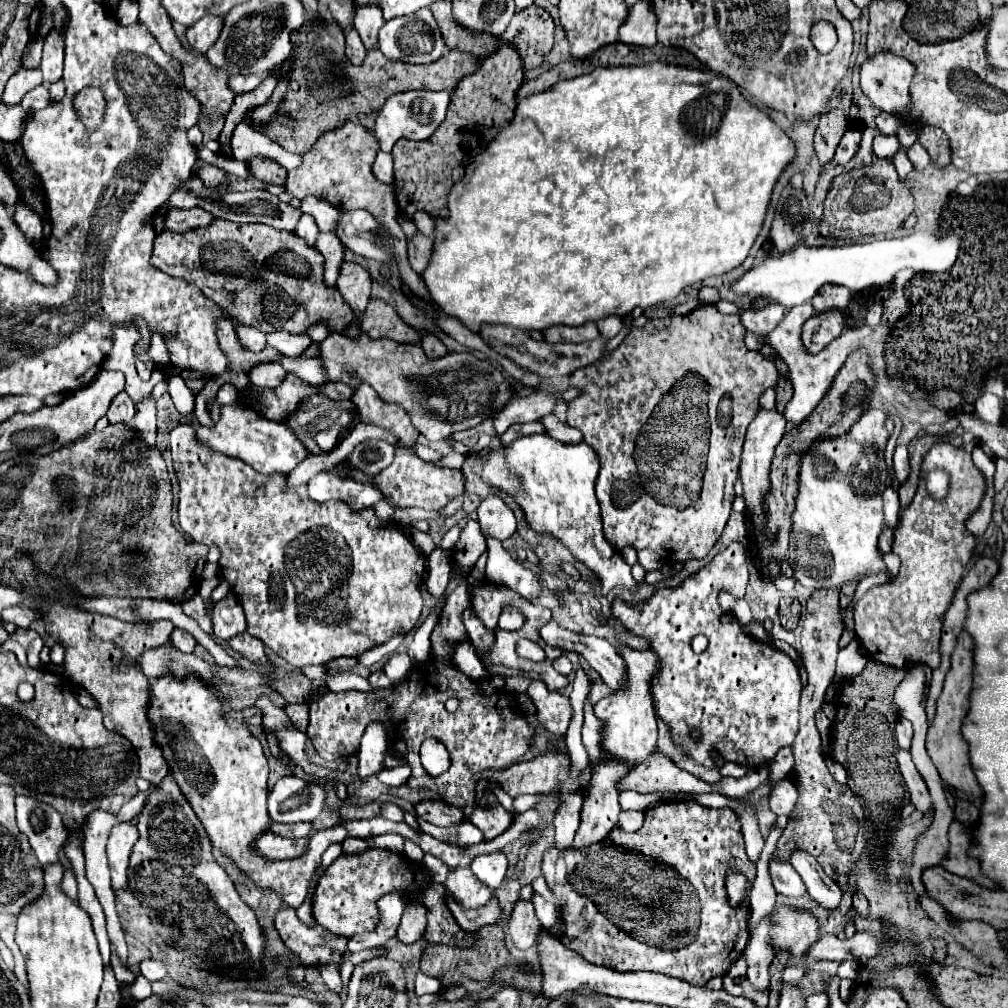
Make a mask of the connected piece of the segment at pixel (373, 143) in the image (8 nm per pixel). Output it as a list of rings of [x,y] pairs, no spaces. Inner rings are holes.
[[[346,122],[342,128],[336,128],[336,130],[322,134],[316,140],[316,144],[310,148],[310,152],[302,154],[304,164],[300,168],[288,172],[286,190],[290,196],[294,196],[298,200],[312,194],[312,196],[328,200],[330,204],[334,204],[342,210],[356,210],[356,208],[368,210],[392,234],[394,256],[401,273],[402,282],[415,294],[426,296],[427,288],[423,280],[412,270],[409,264],[406,236],[396,222],[398,208],[396,208],[396,200],[394,200],[394,188],[378,182],[372,174],[372,162],[376,158],[376,152],[378,152],[376,136],[372,132],[368,132],[362,124]]]

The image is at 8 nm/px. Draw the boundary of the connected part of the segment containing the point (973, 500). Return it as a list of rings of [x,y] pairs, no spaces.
[[[936,442],[928,450],[928,454],[922,462],[922,468],[924,470],[946,468],[950,472],[950,478],[952,478],[950,494],[944,498],[944,502],[936,502],[926,494],[924,480],[920,480],[918,492],[912,500],[912,504],[906,510],[902,510],[900,526],[894,534],[894,552],[902,560],[902,566],[900,566],[896,580],[890,584],[882,584],[882,586],[868,590],[862,596],[862,600],[856,604],[856,610],[854,610],[856,636],[858,636],[860,644],[868,650],[872,660],[894,666],[894,668],[908,668],[910,664],[916,664],[916,662],[928,662],[928,666],[932,666],[932,668],[940,666],[942,620],[944,620],[948,606],[952,604],[958,582],[962,580],[966,566],[968,566],[970,558],[974,556],[974,548],[976,548],[976,536],[966,530],[964,522],[980,508],[980,502],[986,494],[986,478],[974,466],[972,456],[966,450],[956,448],[948,442]]]

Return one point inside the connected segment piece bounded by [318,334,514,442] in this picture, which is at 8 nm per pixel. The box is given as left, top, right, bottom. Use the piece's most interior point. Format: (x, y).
(460, 390)

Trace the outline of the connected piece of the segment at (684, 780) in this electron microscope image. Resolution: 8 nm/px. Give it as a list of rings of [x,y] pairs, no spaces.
[[[662,752],[650,754],[644,762],[636,764],[628,778],[622,782],[622,790],[634,790],[634,792],[664,792],[664,794],[678,794],[678,792],[696,792],[696,794],[708,794],[718,792],[718,784],[704,782],[690,772],[680,770],[670,758],[666,758]]]

